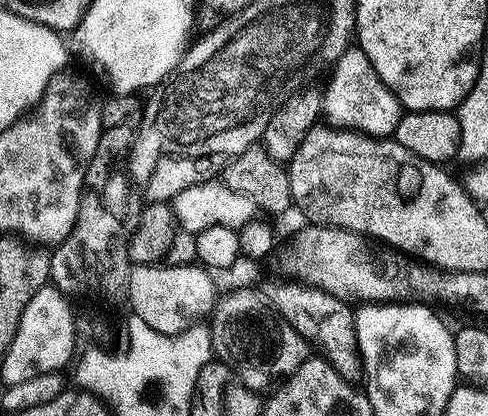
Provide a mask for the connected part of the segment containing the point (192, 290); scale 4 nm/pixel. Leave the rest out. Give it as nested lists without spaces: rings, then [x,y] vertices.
[[[135,264],[130,273],[127,306],[131,314],[137,315],[150,329],[163,335],[180,335],[183,331],[207,320],[216,309],[218,290],[216,283],[203,266],[165,267],[161,264]]]

